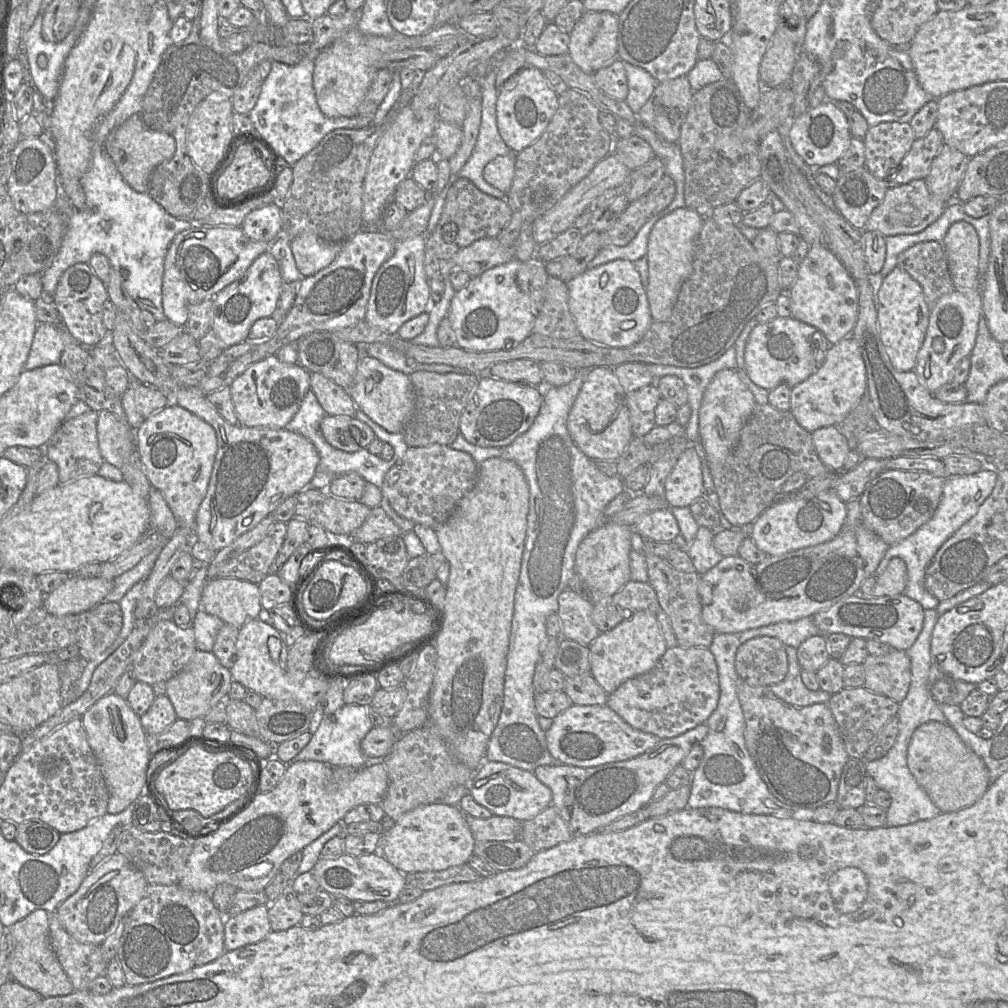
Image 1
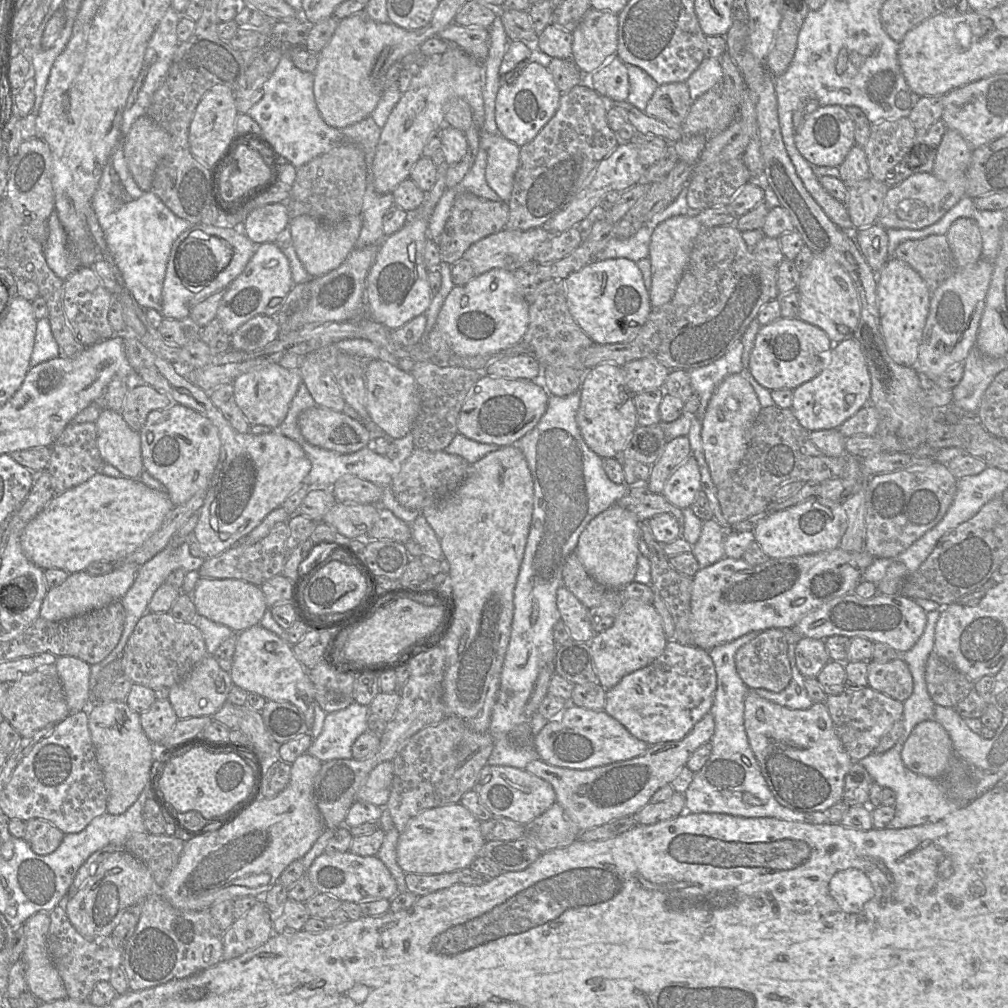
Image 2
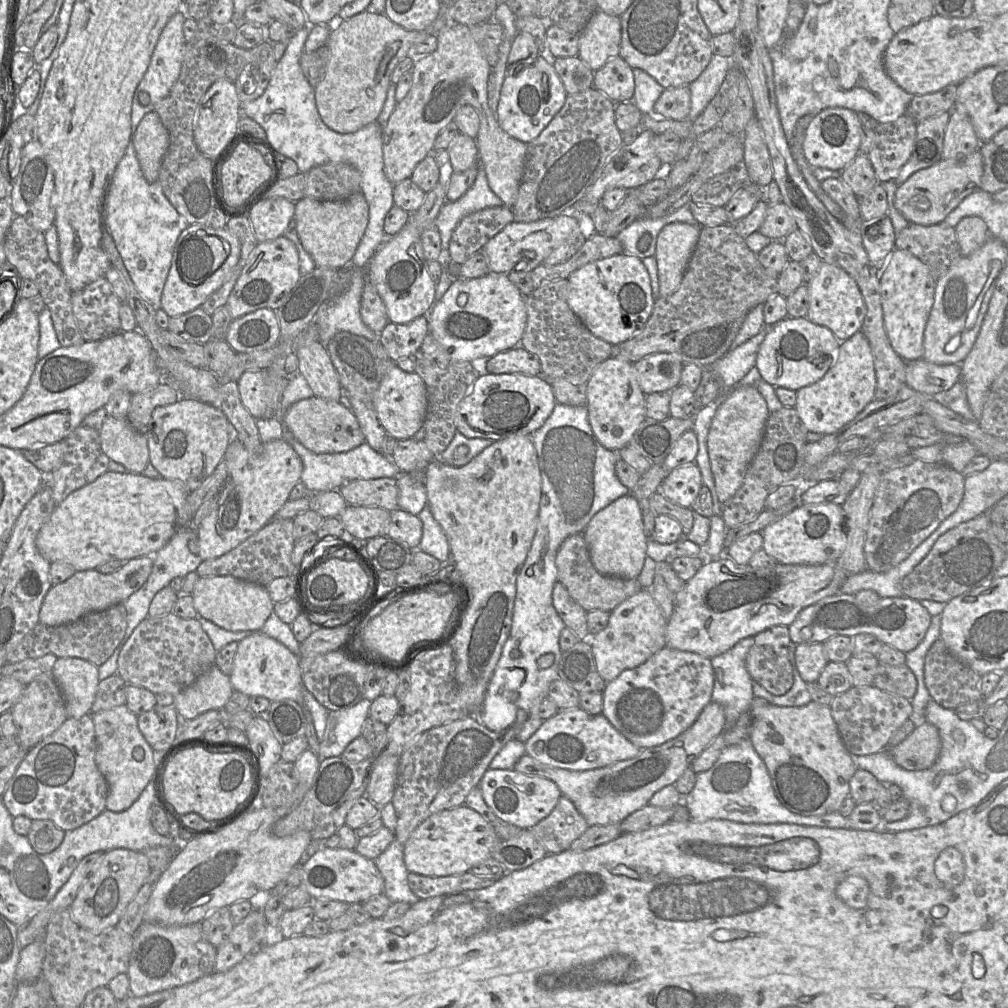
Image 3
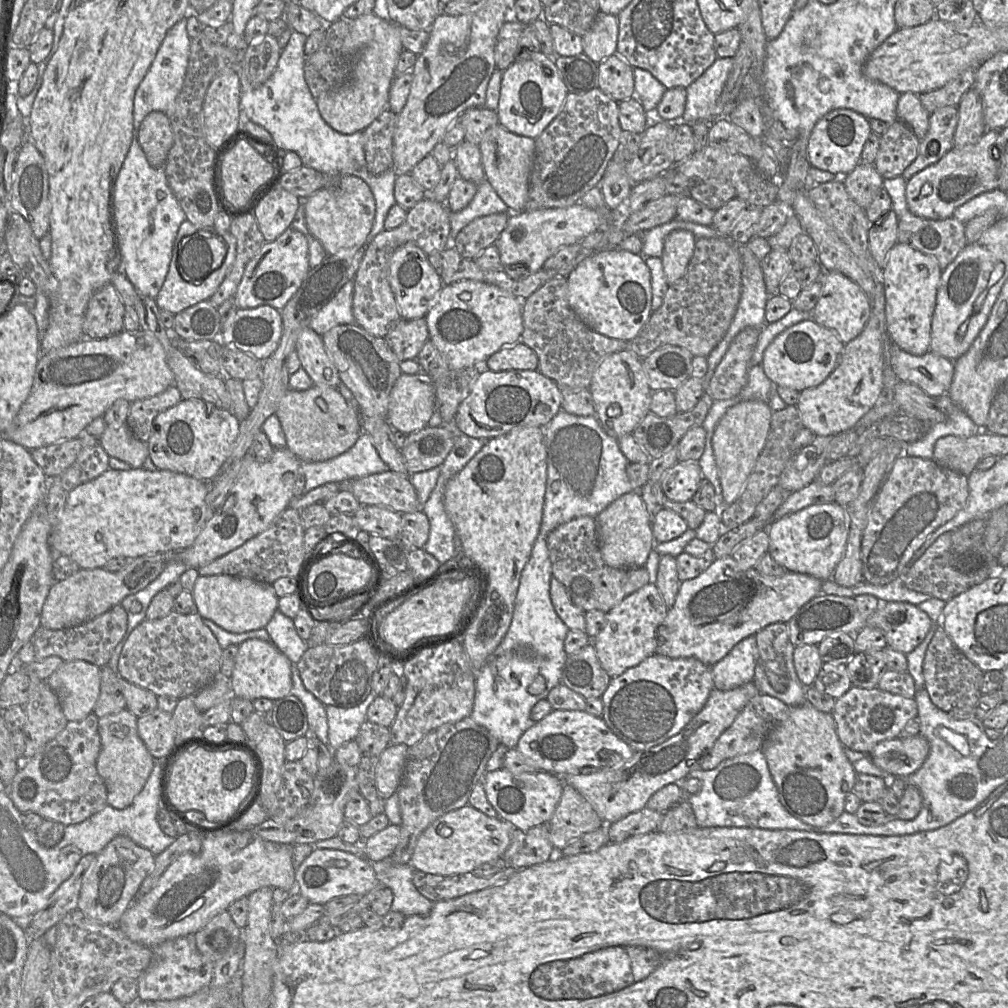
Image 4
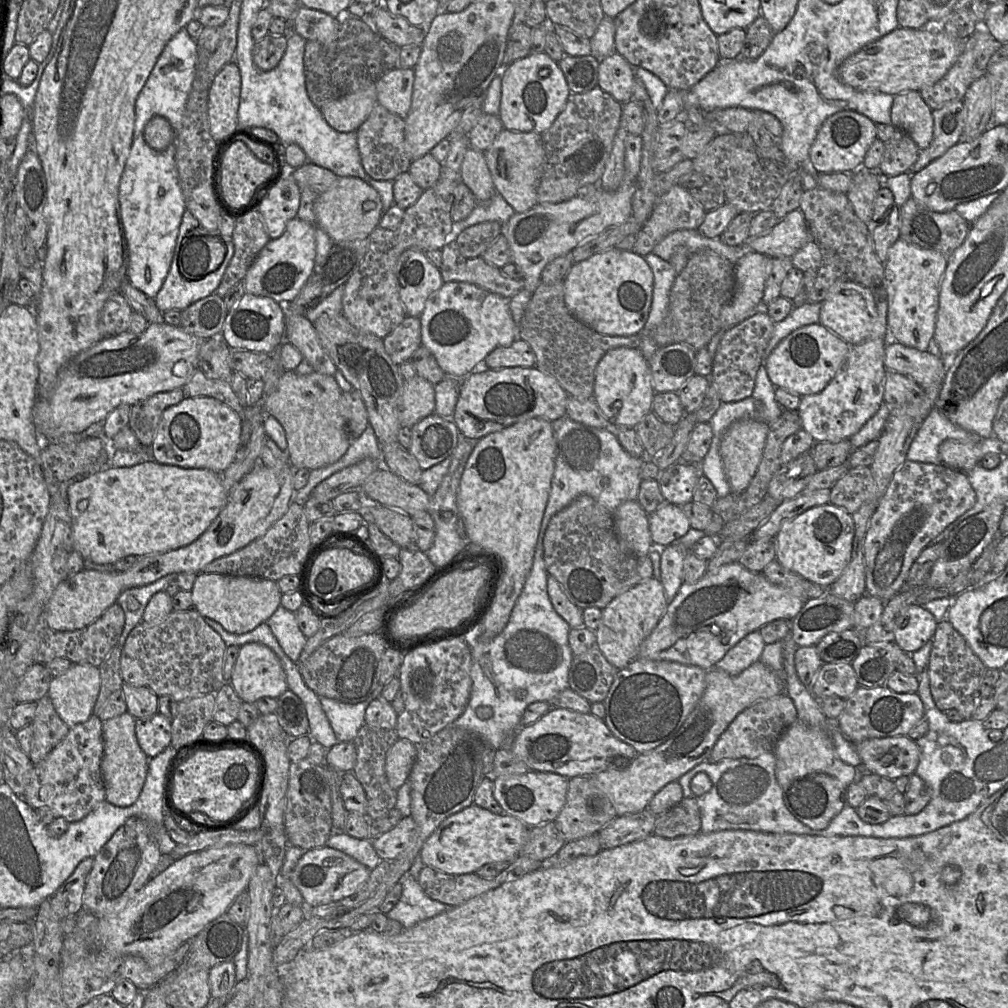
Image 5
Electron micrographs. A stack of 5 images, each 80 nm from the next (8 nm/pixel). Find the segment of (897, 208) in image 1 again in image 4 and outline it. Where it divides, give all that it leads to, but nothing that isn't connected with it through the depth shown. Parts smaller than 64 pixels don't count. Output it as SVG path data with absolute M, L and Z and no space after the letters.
M986 130L974 145L953 147L938 162L913 175L906 184L907 206L916 216L943 220L953 216L954 211L970 199L998 189L998 161L991 155L1000 130Z

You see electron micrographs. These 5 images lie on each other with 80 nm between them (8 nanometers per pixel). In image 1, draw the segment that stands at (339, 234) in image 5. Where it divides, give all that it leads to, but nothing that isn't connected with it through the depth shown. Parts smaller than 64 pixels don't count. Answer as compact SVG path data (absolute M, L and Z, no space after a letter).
M302 234L291 241L291 250L302 277L309 277L330 265L342 243L330 243L314 234Z

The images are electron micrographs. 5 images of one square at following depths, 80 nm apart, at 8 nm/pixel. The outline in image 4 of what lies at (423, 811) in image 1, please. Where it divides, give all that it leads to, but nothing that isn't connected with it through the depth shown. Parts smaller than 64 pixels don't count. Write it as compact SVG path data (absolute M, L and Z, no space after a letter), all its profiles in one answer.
M471 805L450 811L436 819L419 836L409 865L436 875L472 872L480 865L503 856L511 843L515 826L509 821L492 818Z

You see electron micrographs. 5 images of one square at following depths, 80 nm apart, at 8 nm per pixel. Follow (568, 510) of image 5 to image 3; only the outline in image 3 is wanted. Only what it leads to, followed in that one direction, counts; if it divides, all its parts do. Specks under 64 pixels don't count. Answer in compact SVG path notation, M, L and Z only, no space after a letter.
M583 533L571 535L563 541L556 556L558 581L567 589L572 599L585 611L603 610L611 612L619 604L641 591L636 579L625 579L601 574L593 566Z

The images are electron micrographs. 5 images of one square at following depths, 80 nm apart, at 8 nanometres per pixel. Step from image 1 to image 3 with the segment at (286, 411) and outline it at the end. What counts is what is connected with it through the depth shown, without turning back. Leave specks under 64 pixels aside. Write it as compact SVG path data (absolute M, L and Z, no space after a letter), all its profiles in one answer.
M249 371L243 373L237 381L241 401L255 419L274 417L268 415L268 406L265 404L265 375L265 371Z

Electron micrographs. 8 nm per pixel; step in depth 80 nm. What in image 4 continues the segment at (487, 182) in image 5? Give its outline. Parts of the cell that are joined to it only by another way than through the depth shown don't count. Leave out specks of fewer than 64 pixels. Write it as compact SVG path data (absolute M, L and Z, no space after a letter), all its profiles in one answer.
M464 140L453 148L452 159L463 179L479 185L486 178L478 145Z

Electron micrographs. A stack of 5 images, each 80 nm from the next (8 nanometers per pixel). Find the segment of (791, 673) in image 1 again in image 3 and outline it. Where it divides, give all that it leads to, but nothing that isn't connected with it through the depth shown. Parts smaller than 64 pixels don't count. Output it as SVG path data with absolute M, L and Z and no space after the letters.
M791 641L789 645L789 661L793 668L793 686L784 695L773 695L759 683L753 682L753 694L756 698L764 698L772 705L783 707L800 707L812 701L807 690L807 683L801 678L796 666L795 652L797 644Z

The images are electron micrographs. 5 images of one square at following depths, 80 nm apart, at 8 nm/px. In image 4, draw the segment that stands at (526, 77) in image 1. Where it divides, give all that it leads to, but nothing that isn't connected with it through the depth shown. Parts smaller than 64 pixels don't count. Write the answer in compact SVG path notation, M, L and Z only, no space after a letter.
M542 52L527 60L514 62L503 72L496 110L499 124L514 134L536 139L559 114L568 93L554 60Z

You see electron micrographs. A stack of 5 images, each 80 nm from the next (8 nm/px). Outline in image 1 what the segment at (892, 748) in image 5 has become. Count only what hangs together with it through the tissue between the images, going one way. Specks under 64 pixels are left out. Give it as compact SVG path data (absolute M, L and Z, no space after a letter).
M928 721L915 729L907 749L907 765L917 783L942 813L957 811L973 805L990 785L990 775L983 759L963 742L948 723Z

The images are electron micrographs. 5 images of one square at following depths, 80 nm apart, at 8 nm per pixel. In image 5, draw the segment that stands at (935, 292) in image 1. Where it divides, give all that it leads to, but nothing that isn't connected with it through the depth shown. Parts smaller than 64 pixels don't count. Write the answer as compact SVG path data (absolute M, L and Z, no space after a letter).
M910 197L900 209L900 237L919 247L935 250L947 259L963 244L971 224L962 218L955 209L948 212L934 212Z

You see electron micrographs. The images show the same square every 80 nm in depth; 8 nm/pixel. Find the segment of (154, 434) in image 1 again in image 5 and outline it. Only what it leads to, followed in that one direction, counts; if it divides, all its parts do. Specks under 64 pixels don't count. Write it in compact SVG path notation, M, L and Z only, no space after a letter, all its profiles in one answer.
M212 397L184 398L177 405L164 410L151 445L150 455L160 464L188 469L209 469L223 473L238 457L241 448L242 418L229 406Z

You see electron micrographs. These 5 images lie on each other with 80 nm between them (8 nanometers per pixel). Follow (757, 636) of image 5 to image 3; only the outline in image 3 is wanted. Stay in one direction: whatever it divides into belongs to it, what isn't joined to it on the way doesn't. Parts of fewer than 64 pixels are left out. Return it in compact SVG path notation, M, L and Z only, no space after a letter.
M754 636L746 637L711 659L714 670L712 701L723 707L726 728L733 726L742 713L750 710L754 699L754 681L745 664L754 641Z

